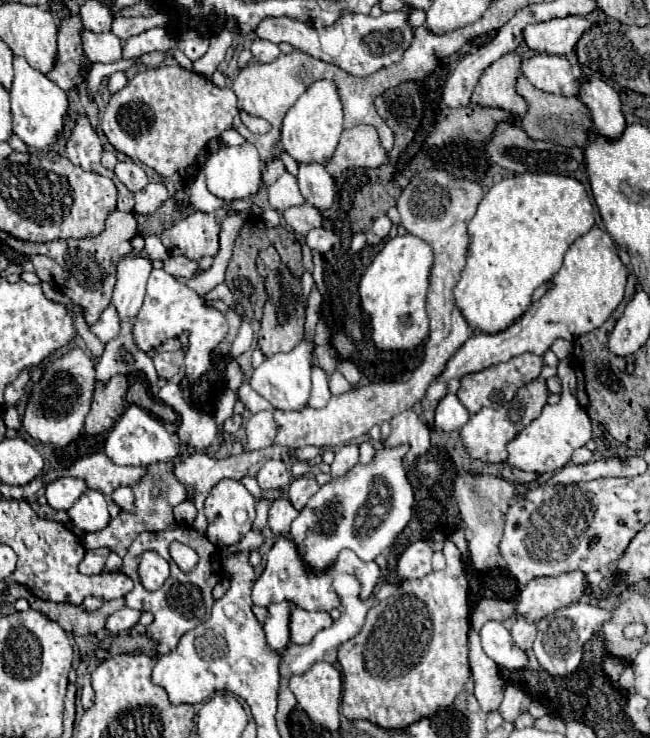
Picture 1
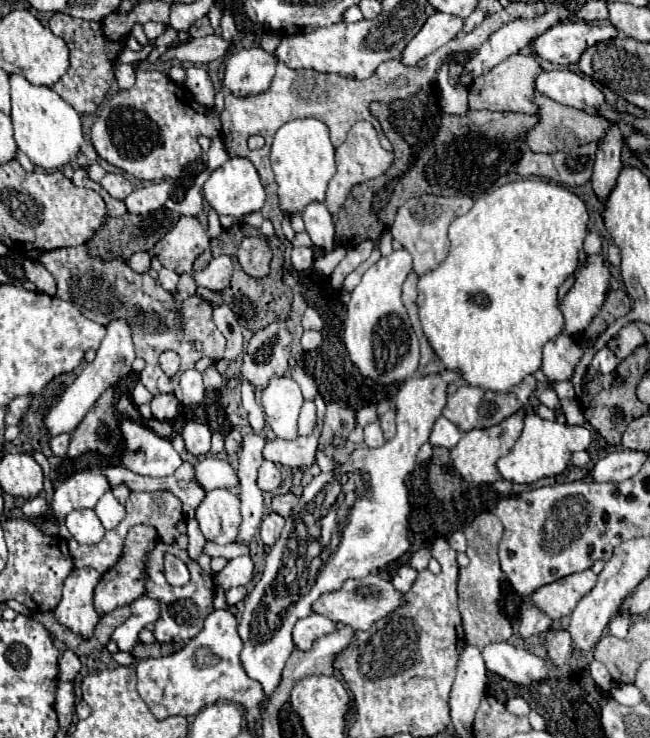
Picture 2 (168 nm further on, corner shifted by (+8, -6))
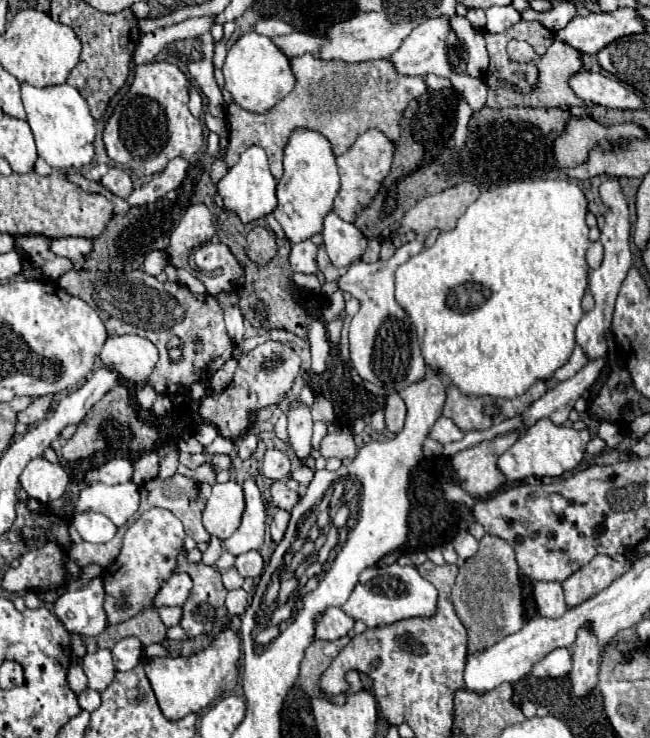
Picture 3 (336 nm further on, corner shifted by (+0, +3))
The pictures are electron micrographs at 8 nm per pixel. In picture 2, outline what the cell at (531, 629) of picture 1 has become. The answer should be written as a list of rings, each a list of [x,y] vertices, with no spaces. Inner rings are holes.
[[[523,605],[521,609],[521,619],[519,619],[519,635],[523,639],[529,639],[533,635],[539,635],[543,631],[547,631],[551,625],[551,619],[547,615],[543,615],[539,609]]]

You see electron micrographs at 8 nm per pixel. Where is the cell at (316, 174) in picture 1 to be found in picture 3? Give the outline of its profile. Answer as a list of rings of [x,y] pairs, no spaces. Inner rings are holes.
[[[329,212],[325,218],[323,240],[329,258],[337,268],[347,268],[351,262],[359,260],[367,248],[367,238],[335,212]]]

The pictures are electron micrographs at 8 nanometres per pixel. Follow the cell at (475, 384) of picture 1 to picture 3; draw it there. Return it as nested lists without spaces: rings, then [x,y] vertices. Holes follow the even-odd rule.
[[[538,381],[521,398],[505,400],[505,398],[493,398],[493,396],[477,396],[477,398],[463,396],[455,386],[447,386],[447,400],[443,406],[443,416],[451,418],[463,432],[487,430],[493,424],[519,416],[535,400],[539,400],[546,391],[546,383]]]

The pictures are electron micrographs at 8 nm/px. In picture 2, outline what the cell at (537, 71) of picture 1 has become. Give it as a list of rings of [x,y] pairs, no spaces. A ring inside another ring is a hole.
[[[569,69],[541,71],[535,79],[535,89],[549,99],[575,109],[597,109],[605,97],[589,77],[577,75]]]

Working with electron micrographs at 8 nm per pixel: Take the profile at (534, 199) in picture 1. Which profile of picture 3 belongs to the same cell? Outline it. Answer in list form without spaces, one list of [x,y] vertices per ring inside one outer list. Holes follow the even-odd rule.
[[[523,180],[523,182],[509,182],[499,188],[485,190],[469,208],[467,212],[457,220],[457,226],[453,230],[441,232],[437,242],[431,248],[423,248],[419,254],[411,256],[407,262],[403,262],[395,272],[395,300],[407,316],[411,318],[411,324],[417,330],[421,354],[425,358],[425,366],[437,374],[449,378],[449,382],[459,388],[461,394],[467,396],[495,396],[495,398],[519,398],[525,394],[537,380],[551,380],[555,370],[565,366],[573,348],[575,348],[575,326],[583,316],[581,300],[587,292],[587,274],[589,266],[585,260],[585,252],[589,248],[587,238],[587,200],[581,192],[581,188],[569,180]]]

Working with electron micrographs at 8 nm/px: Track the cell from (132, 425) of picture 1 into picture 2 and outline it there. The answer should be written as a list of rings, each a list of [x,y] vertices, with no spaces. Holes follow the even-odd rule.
[[[131,419],[121,421],[121,435],[123,449],[117,453],[117,459],[129,471],[149,477],[165,477],[183,463],[169,439],[159,437]]]

